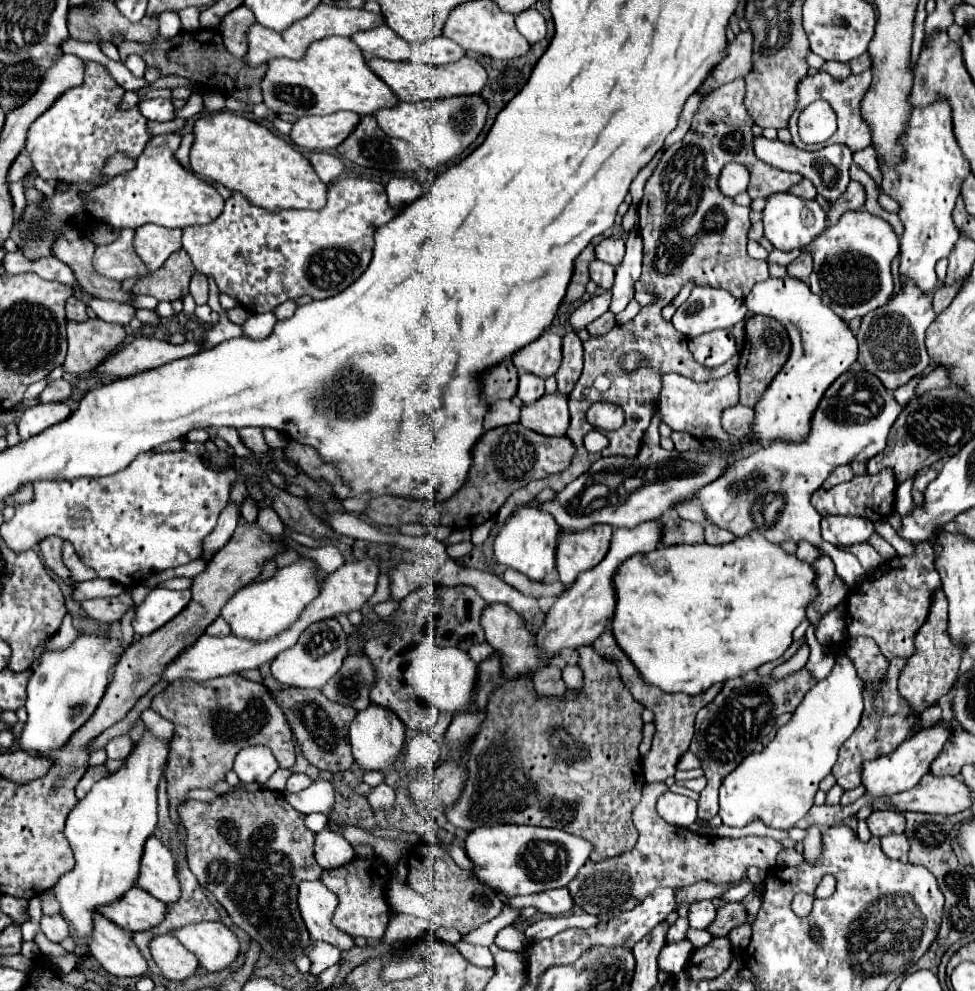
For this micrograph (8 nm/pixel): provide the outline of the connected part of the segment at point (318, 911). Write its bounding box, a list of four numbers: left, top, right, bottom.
[298,879,354,951]

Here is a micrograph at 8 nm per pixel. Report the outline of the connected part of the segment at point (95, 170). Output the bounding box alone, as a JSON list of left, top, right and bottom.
[26,61,152,185]

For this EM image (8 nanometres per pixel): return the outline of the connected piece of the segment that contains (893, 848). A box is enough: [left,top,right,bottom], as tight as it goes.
[882,835,908,859]

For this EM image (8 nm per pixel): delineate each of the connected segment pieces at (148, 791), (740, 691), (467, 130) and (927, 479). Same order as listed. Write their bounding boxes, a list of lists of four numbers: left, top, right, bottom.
[[50,729,174,973],[690,667,816,819],[376,97,488,169],[913,468,937,493]]

